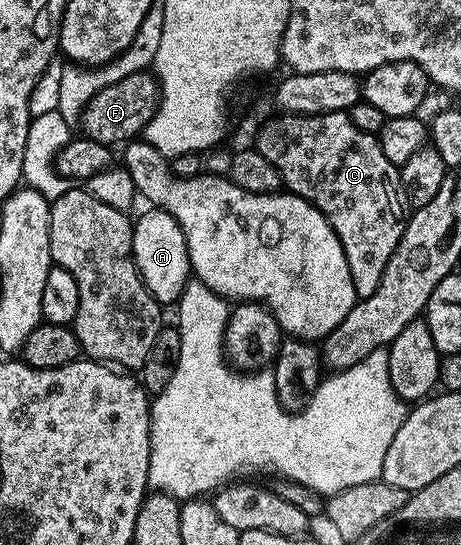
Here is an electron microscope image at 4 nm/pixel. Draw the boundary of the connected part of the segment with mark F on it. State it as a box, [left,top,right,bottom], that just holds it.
[78,72,160,147]

